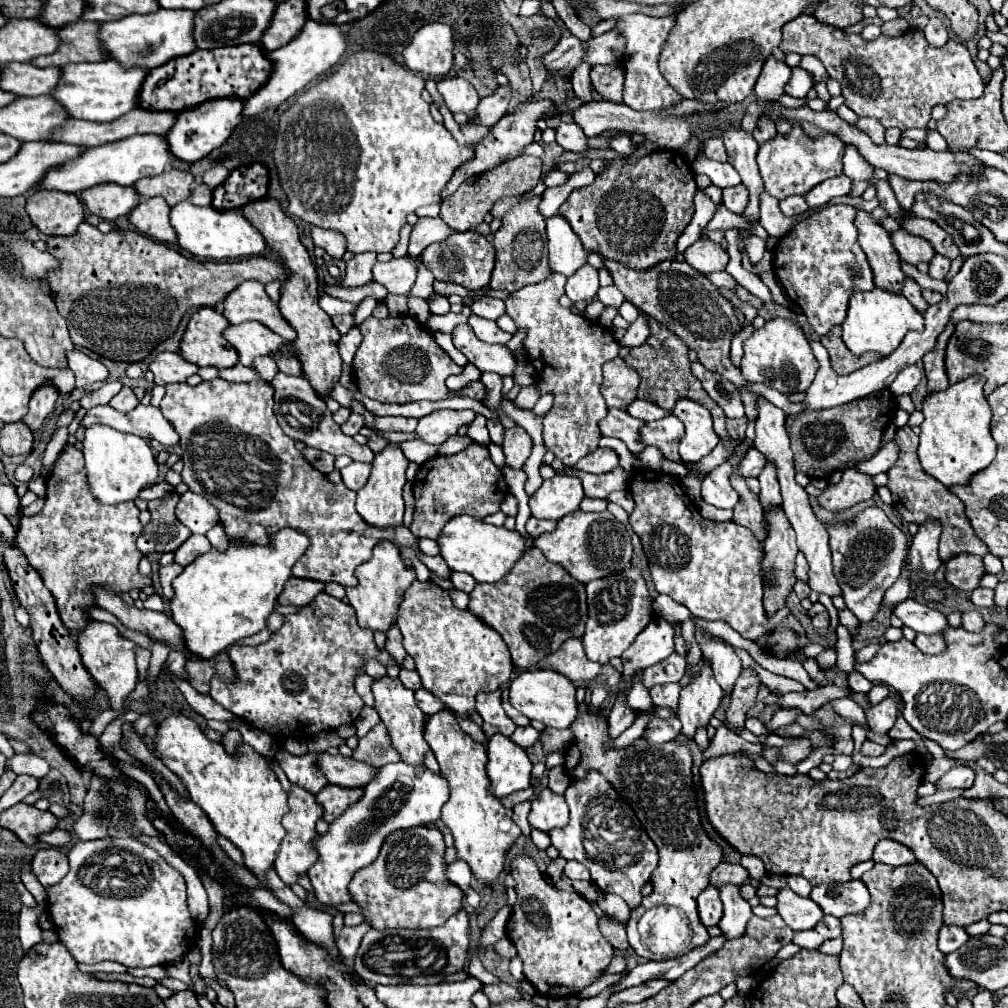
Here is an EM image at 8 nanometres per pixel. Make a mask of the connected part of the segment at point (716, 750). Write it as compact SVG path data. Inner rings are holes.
M720 726L716 730L716 736L712 740L712 744L708 746L708 750L702 754L702 760L712 760L720 754L732 754L732 752L748 752L752 756L758 756L760 752L764 750L762 744L754 744L754 742L748 742L744 740L742 736L734 734L732 730L728 730L726 726Z

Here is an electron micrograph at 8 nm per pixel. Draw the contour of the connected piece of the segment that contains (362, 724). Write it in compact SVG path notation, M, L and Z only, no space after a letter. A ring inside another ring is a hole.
M369 707L361 710L360 716L356 719L357 736L362 738L365 736L376 724L380 722L378 713Z

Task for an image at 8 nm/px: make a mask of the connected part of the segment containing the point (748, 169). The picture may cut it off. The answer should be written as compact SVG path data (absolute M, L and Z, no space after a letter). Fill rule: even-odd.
M734 124L726 126L726 130L720 130L720 134L728 152L728 162L738 170L742 184L750 192L750 202L748 202L744 216L750 218L752 222L758 222L758 216L760 216L758 196L760 192L764 192L762 178L760 178L758 164L756 164L758 142L754 142L750 132L744 132L740 126L734 126Z

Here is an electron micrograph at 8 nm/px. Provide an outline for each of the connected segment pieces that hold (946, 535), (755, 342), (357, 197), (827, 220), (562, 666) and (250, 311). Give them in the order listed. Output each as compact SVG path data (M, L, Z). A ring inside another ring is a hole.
M902 426L898 428L896 436L894 436L896 444L898 444L898 460L896 464L886 472L888 474L888 484L886 488L892 492L892 496L896 496L894 508L900 514L900 518L904 522L914 522L914 524L924 524L926 520L936 520L942 526L942 536L940 536L940 544L938 544L938 554L942 562L948 562L950 558L966 552L966 554L978 554L984 556L988 554L988 546L984 546L984 542L978 542L978 538L974 536L974 530L964 514L964 504L958 496L954 496L946 486L942 486L938 480L930 478L922 466L920 460L916 456L916 448L918 448L918 436L912 432L910 426Z
M772 318L762 328L754 330L750 338L744 340L744 358L740 370L746 380L766 384L788 396L794 392L808 390L808 386L816 376L818 360L800 324L788 318Z
M360 50L352 56L348 56L328 78L324 78L322 82L318 82L316 86L312 86L310 90L300 94L296 98L296 102L280 116L278 130L276 130L276 144L272 150L274 164L278 170L278 176L280 176L280 186L288 198L288 212L292 216L298 216L304 222L318 226L318 228L340 232L346 238L348 252L354 252L354 254L358 254L358 252L390 252L398 242L398 234L400 234L400 228L406 224L406 216L410 212L416 212L416 208L420 208L420 206L440 202L440 192L452 178L454 170L474 158L474 146L458 144L442 124L434 122L434 118L430 116L430 110L428 110L430 106L420 98L422 90L424 90L422 76L396 64L386 54L378 54L374 50Z
M846 204L828 206L812 214L808 220L802 220L774 248L774 272L778 274L784 292L802 308L810 326L820 336L844 322L848 300L854 292L874 288L872 268L864 250L858 246L854 214L856 210Z
M578 638L574 640L566 640L560 650L556 650L554 654L546 656L540 666L550 666L556 672L564 674L566 678L570 678L572 682L590 682L594 678L598 678L602 674L602 666L598 662L592 662L586 658L584 654L584 646Z
M242 282L234 292L224 300L224 316L230 324L242 324L246 320L256 320L280 334L286 342L294 340L294 328L282 318L276 302L270 302L264 284L260 282Z

